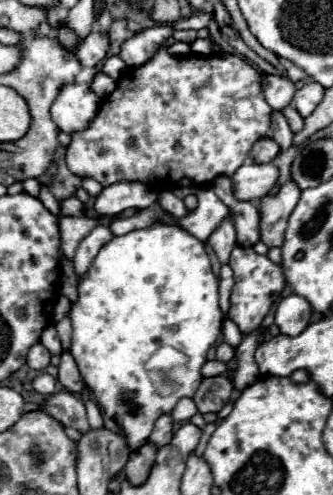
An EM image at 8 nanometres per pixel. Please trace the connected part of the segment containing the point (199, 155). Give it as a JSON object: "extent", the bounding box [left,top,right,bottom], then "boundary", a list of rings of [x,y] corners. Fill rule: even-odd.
{"extent":[66,47,272,191],"boundary":[[[162,47],[146,65],[132,69],[118,81],[114,93],[106,97],[96,119],[84,131],[72,133],[72,141],[66,147],[66,163],[74,175],[92,177],[104,187],[122,181],[140,181],[154,191],[162,191],[162,187],[178,187],[180,179],[190,179],[194,185],[206,187],[220,175],[232,177],[236,173],[252,145],[266,137],[270,113],[272,107],[266,103],[260,89],[260,73],[246,59],[230,53],[174,57]],[[244,97],[252,101],[252,119],[240,119],[234,113],[234,101]]]}

